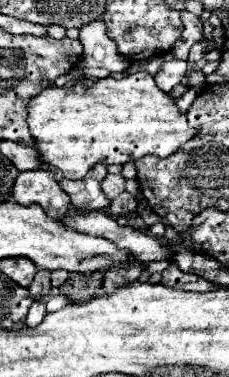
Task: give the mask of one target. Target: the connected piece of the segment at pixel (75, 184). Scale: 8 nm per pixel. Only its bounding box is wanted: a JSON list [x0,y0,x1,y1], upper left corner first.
[61,164,109,212]

